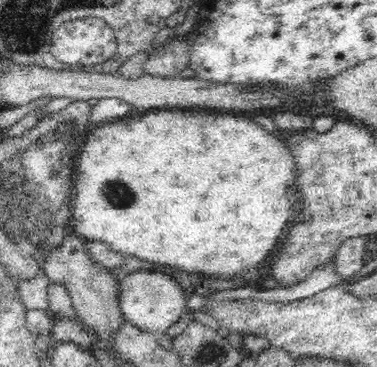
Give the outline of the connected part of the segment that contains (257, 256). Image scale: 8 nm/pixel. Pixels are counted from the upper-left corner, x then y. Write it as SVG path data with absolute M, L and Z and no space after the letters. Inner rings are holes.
M146 110L119 118L96 126L84 137L85 142L76 158L73 175L73 189L76 197L72 203L71 231L85 241L104 242L110 249L134 255L138 259L170 265L178 271L190 273L206 273L214 277L236 277L242 275L246 269L258 267L270 259L274 253L284 229L288 223L298 215L300 208L300 194L295 185L295 166L292 150L286 146L281 133L270 134L256 121L246 117L222 115L222 113L198 113L198 111Z

